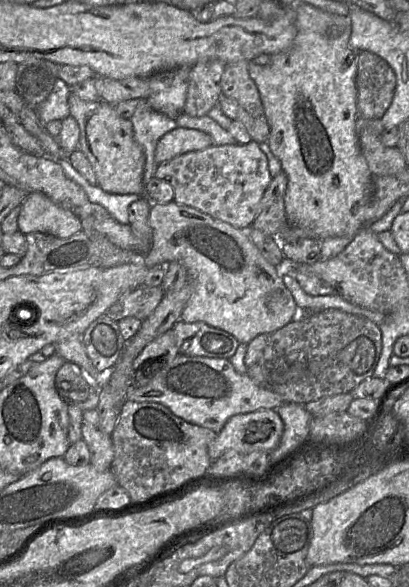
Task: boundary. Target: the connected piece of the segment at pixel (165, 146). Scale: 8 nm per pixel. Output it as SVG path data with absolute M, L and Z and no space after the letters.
M176 127L158 141L155 162L159 165L178 155L203 150L213 144L212 138L196 129Z

